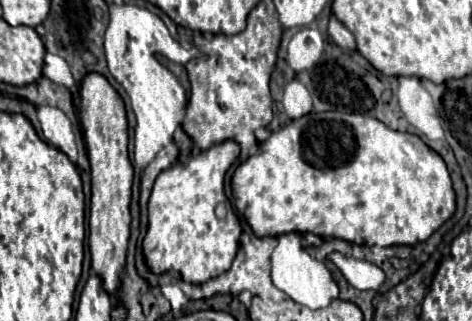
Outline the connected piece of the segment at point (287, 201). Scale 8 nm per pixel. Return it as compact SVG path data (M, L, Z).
M327 111L327 115L325 113L323 115L321 113L309 113L309 115L305 115L297 121L291 121L281 131L271 133L271 137L267 141L259 143L259 151L235 169L235 173L231 177L231 189L233 189L237 209L245 215L249 227L253 229L253 233L257 237L283 235L283 233L291 233L291 231L299 231L299 233L307 231L307 233L315 233L319 237L345 239L349 243L357 243L357 245L363 245L363 243L365 245L379 245L379 247L415 245L415 243L421 243L421 241L429 239L431 233L437 231L455 211L455 191L453 191L453 185L451 185L449 171L445 167L445 161L431 147L427 147L417 135L393 131L385 123L381 123L373 117L359 115L359 113L339 113L339 111Z

